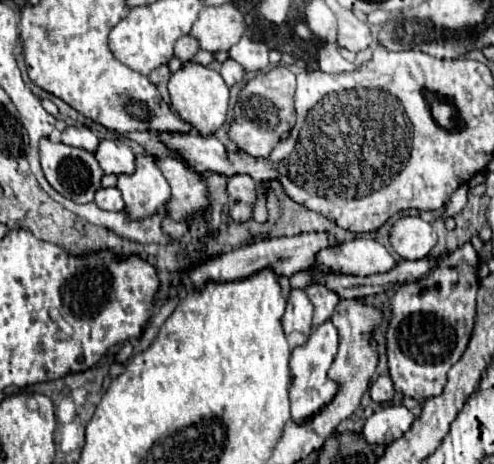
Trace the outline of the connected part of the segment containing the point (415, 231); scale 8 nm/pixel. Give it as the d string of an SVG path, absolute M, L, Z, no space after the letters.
M420 216L398 218L390 230L390 244L400 258L420 260L436 244L436 232Z

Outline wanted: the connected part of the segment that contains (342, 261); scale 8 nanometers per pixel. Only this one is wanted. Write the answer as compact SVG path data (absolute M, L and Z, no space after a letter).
M362 236L338 242L338 246L330 246L330 250L320 250L318 262L330 270L356 276L388 272L396 264L384 246Z

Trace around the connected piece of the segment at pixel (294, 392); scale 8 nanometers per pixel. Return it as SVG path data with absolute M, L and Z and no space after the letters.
M330 320L322 322L322 326L318 326L316 332L312 332L308 336L308 342L304 346L292 350L292 356L290 356L290 376L292 376L290 410L292 410L292 418L296 422L300 422L308 416L314 416L336 396L338 384L328 378L328 368L332 366L332 362L336 358L336 350L338 350L338 330L334 328L334 324Z

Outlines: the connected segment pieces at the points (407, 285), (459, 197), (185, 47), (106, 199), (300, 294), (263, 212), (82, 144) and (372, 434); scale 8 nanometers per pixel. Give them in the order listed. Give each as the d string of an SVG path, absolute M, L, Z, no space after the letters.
M470 242L444 252L438 266L416 282L404 282L390 296L390 324L386 330L388 370L394 388L406 398L422 400L442 394L446 374L464 354L476 318L478 254Z
M461 184L452 194L449 203L446 205L445 210L441 212L439 219L445 220L460 212L467 203L468 193L468 184Z
M182 36L182 38L178 38L178 42L174 44L174 56L180 58L182 62L192 60L196 52L198 52L198 40L192 38L192 36Z
M100 188L94 196L94 202L102 210L114 210L114 212L124 210L124 200L122 200L122 194L118 188Z
M292 288L290 296L286 300L286 312L282 316L284 334L290 334L290 332L310 334L312 312L314 312L314 306L308 300L306 292L300 290L300 288Z
M258 192L258 200L256 200L256 210L254 210L254 220L258 224L264 224L268 220L268 210L266 210L266 198L262 196L262 192Z
M68 126L62 132L62 142L68 146L76 146L76 148L84 148L88 152L96 152L98 148L98 136L86 128L86 126Z
M382 406L376 410L364 424L362 436L364 440L374 446L374 444L390 444L398 440L414 422L412 412L406 406Z

